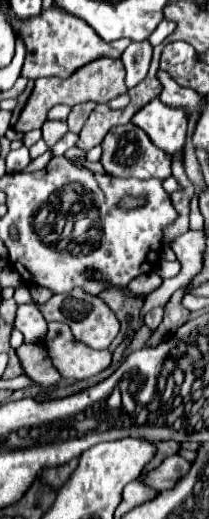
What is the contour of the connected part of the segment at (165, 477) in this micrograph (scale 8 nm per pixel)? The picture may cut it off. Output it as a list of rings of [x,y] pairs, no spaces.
[[[171,455],[167,457],[157,469],[151,469],[147,473],[141,473],[137,481],[145,483],[147,487],[155,489],[155,491],[163,491],[163,489],[171,489],[175,485],[175,481],[179,477],[183,477],[189,471],[191,463],[185,461],[179,455]]]

